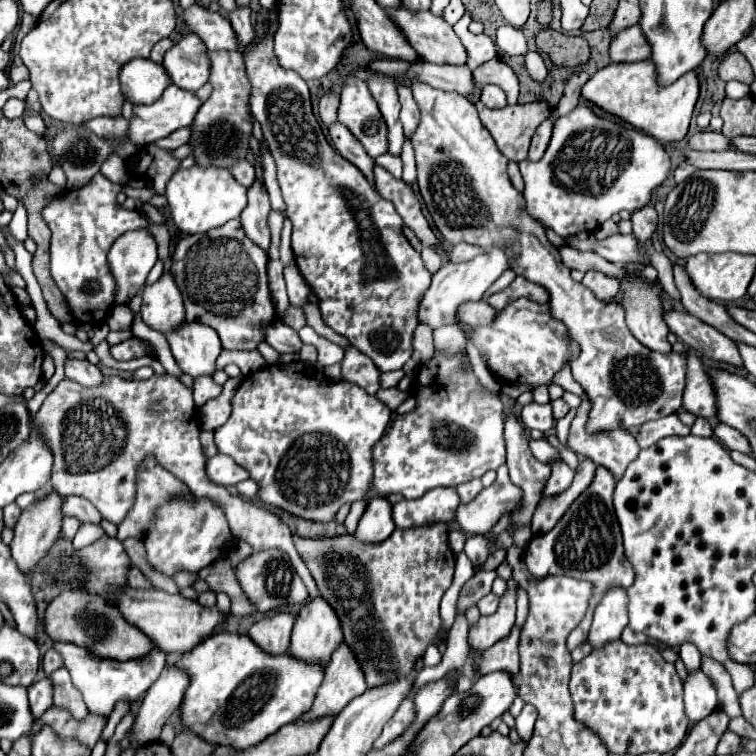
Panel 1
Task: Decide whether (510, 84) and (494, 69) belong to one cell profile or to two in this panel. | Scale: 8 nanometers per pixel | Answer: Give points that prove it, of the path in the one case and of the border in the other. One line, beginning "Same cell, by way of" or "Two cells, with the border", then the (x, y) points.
Same cell, by way of (501, 76)

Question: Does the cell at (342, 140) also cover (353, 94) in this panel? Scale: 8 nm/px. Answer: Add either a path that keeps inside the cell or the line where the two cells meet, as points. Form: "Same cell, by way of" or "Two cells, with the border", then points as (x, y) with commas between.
Two cells, with the border (337, 121), (349, 128), (351, 134), (363, 145), (365, 152), (374, 159)

